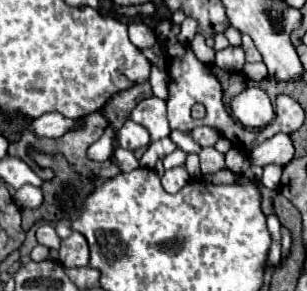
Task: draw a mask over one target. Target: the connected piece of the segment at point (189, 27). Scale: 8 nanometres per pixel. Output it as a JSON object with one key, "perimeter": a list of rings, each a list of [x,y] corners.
{"perimeter":[[[187,17],[183,23],[181,23],[181,33],[179,33],[179,41],[181,43],[191,43],[191,39],[193,39],[193,35],[195,35],[195,19],[193,17]]]}

